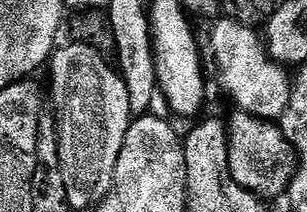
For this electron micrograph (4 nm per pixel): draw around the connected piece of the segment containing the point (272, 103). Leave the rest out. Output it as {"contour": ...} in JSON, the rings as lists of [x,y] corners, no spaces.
{"contour":[[[217,19],[210,25],[213,26],[209,29],[209,53],[217,64],[221,85],[237,104],[236,108],[263,121],[279,119],[289,102],[291,88],[291,77],[285,74],[288,73],[286,66],[270,58],[262,34],[256,28],[228,19]]]}

